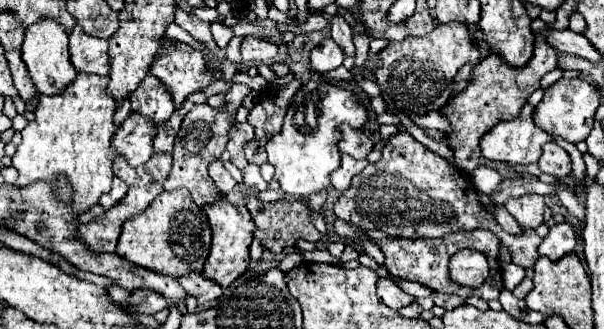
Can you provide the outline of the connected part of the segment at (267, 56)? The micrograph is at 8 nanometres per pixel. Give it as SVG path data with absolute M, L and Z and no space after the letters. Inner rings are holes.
M245 38L241 44L241 58L245 62L253 60L253 62L273 62L279 54L279 46L259 40L259 38Z

